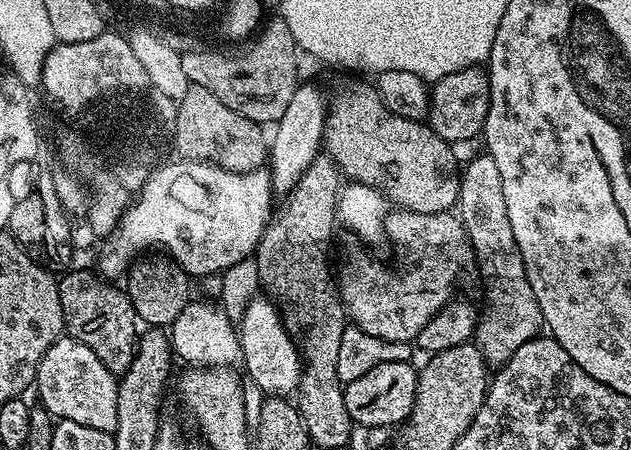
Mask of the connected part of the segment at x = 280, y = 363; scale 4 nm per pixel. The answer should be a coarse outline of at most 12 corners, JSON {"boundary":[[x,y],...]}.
{"boundary":[[251,298],[236,328],[246,377],[293,394],[302,354],[279,306]]}

